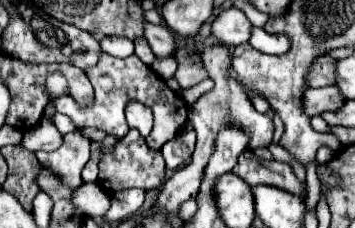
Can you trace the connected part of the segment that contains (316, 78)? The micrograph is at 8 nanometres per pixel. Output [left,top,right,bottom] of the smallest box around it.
[307,54,337,88]

